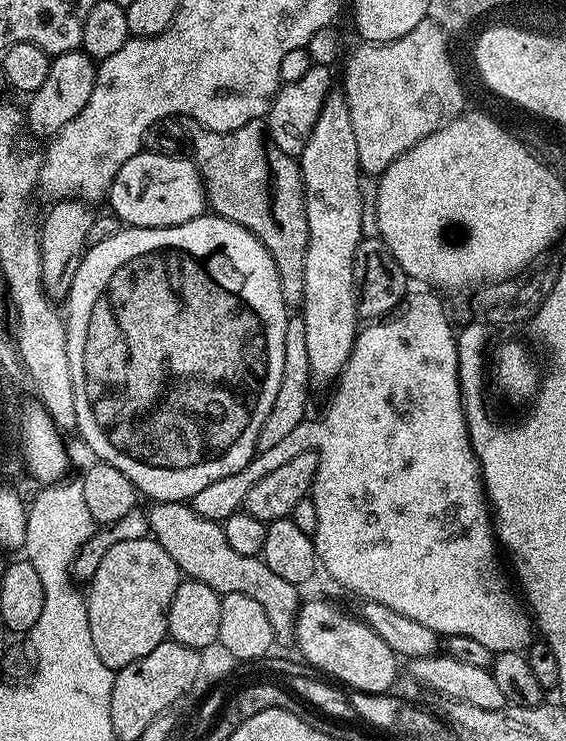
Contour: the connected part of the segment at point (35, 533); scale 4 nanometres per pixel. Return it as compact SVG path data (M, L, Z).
M65 478L56 484L41 487L41 491L27 505L26 538L23 551L36 564L72 564L76 552L98 528L90 518L80 480Z

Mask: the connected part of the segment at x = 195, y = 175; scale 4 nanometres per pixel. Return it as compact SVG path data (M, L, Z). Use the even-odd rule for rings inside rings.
M142 150L134 158L130 158L130 162L126 162L122 170L118 170L106 200L107 203L112 203L111 215L116 216L121 225L130 228L169 228L178 226L182 222L190 222L194 218L205 215L206 212L204 183L195 163L184 156L154 154L147 150Z

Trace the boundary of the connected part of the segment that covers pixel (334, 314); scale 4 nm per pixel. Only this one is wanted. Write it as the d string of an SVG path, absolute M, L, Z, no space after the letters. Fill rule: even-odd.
M329 91L326 102L322 102L322 114L318 114L318 122L314 122L314 130L298 157L300 173L304 176L304 209L306 210L306 222L308 223L308 245L306 246L306 290L304 291L304 307L302 315L306 322L306 351L310 357L310 378L313 389L331 389L336 381L340 379L342 370L354 350L354 342L358 331L358 317L356 315L356 291L354 290L354 254L358 250L361 240L365 239L362 234L362 190L360 182L362 173L358 162L358 146L354 142L354 122L350 122L350 110L344 97L343 91Z

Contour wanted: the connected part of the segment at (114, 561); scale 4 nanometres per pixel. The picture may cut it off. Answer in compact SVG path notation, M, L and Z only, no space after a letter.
M151 538L118 542L105 551L87 585L86 603L94 650L98 650L98 658L108 668L119 670L130 666L130 662L146 658L150 650L165 641L170 598L174 598L181 579L182 573L174 558Z

